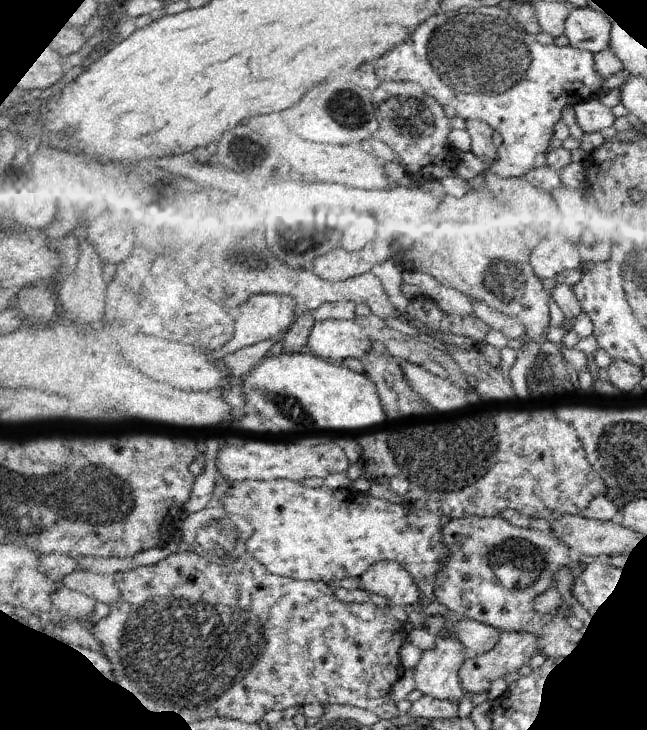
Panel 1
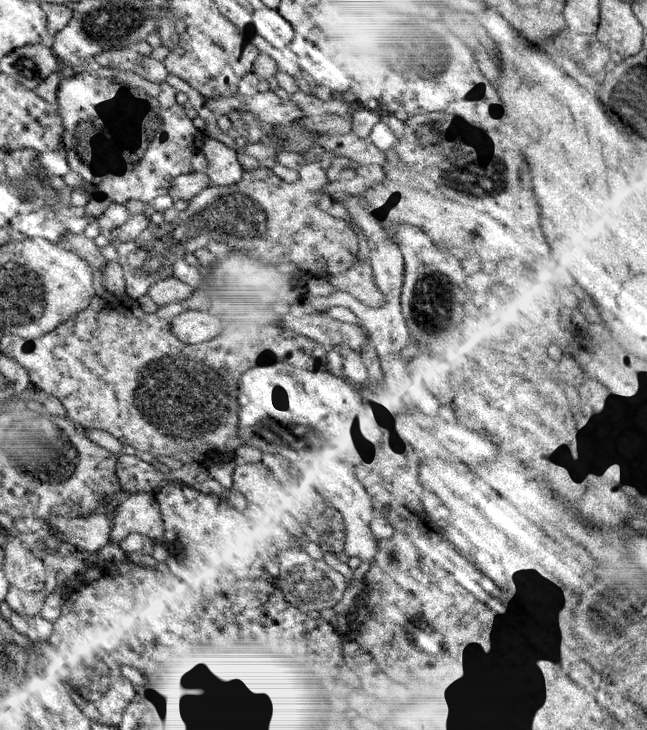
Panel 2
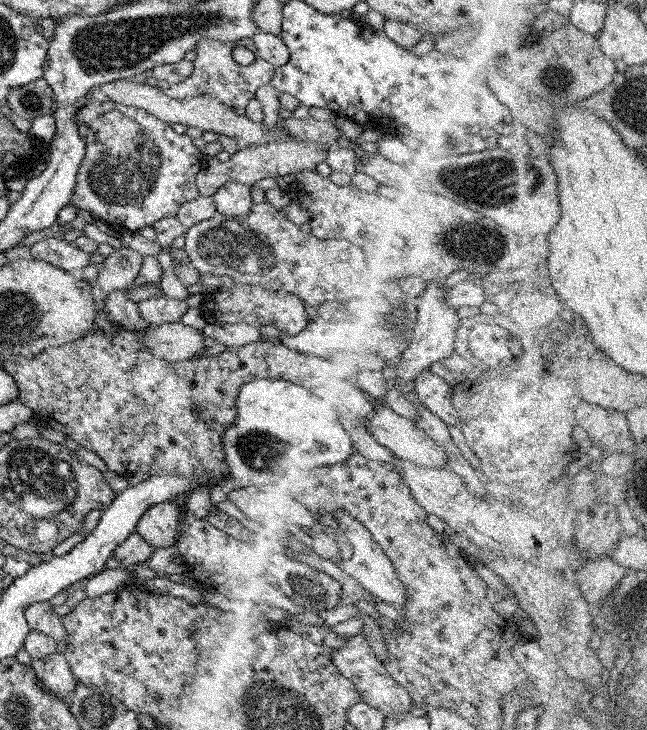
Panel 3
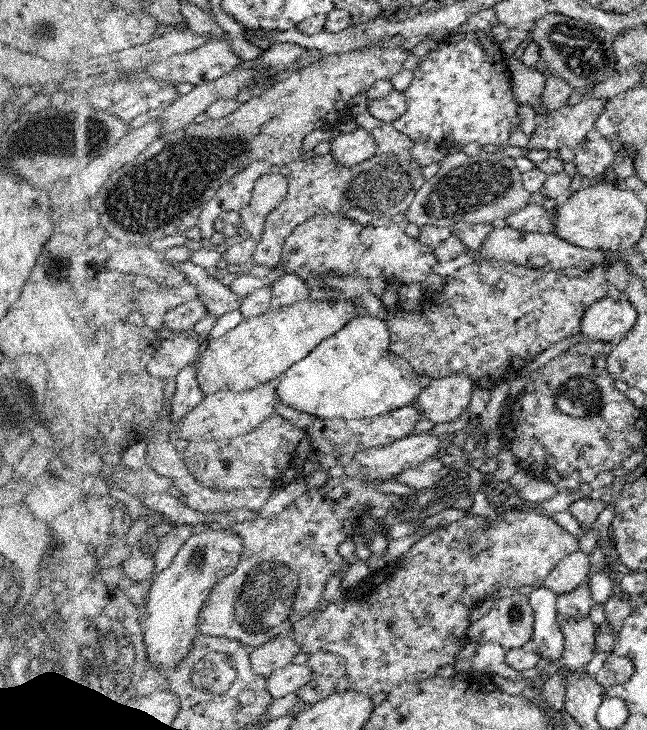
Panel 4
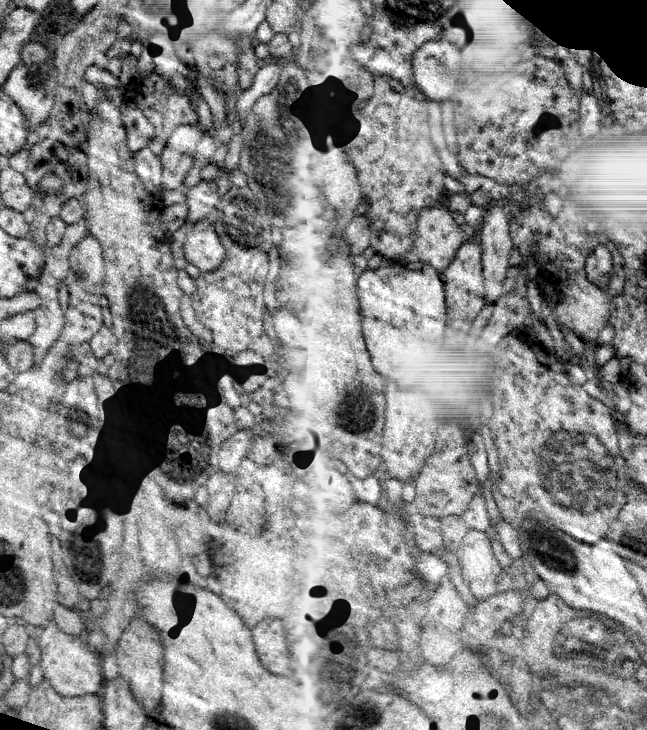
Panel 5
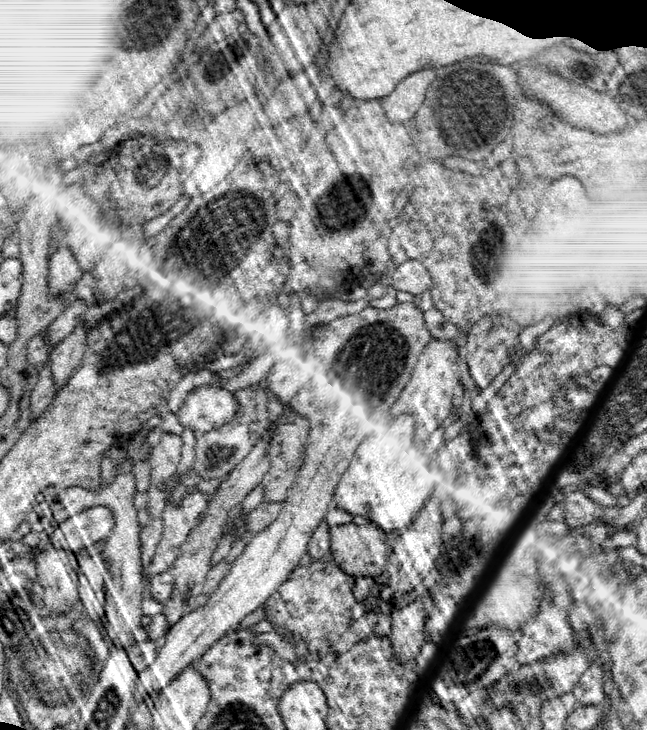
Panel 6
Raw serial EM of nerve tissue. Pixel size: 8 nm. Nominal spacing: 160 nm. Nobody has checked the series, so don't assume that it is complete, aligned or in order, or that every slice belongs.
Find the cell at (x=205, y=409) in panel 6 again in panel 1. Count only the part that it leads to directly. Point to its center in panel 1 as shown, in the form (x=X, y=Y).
(x=550, y=258)

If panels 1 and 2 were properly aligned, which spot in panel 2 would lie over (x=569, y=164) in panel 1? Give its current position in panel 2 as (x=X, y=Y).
(x=276, y=83)

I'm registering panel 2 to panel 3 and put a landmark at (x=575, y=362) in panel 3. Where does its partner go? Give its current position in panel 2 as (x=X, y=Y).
(x=576, y=349)

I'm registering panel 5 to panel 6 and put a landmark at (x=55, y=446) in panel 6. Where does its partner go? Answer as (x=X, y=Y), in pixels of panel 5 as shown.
(x=114, y=152)

